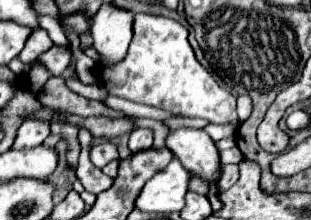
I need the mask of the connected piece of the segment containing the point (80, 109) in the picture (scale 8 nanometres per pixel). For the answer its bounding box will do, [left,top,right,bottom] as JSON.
[39,77,127,117]

